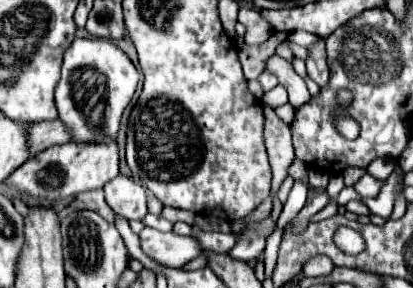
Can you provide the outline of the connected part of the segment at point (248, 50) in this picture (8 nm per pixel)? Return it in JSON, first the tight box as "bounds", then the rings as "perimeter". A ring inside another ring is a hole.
{"bounds":[238,31,288,79],"perimeter":[[[283,31],[274,32],[268,41],[260,43],[260,45],[246,45],[242,43],[238,49],[238,59],[242,63],[244,69],[244,77],[246,79],[258,79],[258,75],[264,71],[266,59],[274,55],[274,49],[285,41],[288,34]]]}

